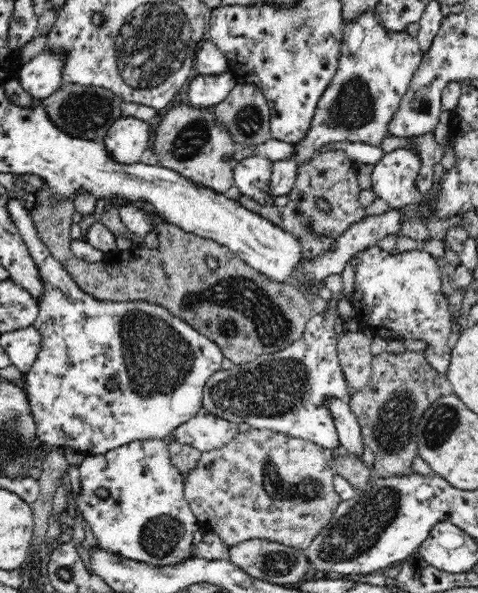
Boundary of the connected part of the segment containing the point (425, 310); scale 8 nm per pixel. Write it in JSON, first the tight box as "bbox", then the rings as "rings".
{"bbox":[350,246,453,374],"rings":[[[374,246],[359,254],[355,263],[355,289],[350,297],[352,306],[355,308],[354,317],[365,328],[386,340],[428,341],[428,349],[424,351],[424,355],[433,368],[445,374],[451,354],[451,348],[446,344],[446,339],[452,334],[453,316],[448,298],[442,294],[441,272],[436,259],[430,253],[418,250],[406,251],[393,256]]]}

